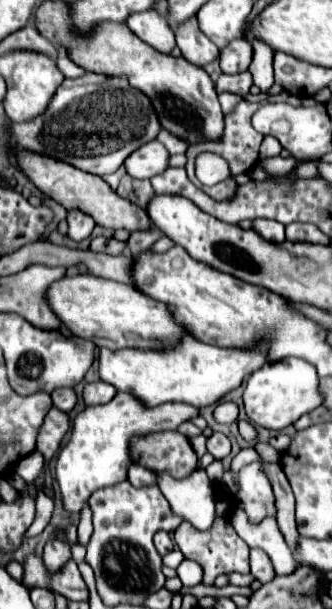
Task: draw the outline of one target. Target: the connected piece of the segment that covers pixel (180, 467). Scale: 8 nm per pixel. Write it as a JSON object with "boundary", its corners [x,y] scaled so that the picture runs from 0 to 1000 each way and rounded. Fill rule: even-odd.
{"boundary":[[[467,709],[425,716],[395,729],[395,759],[455,768],[455,775],[515,775],[533,788],[575,782],[593,768],[593,749],[563,716],[539,709]]]}

